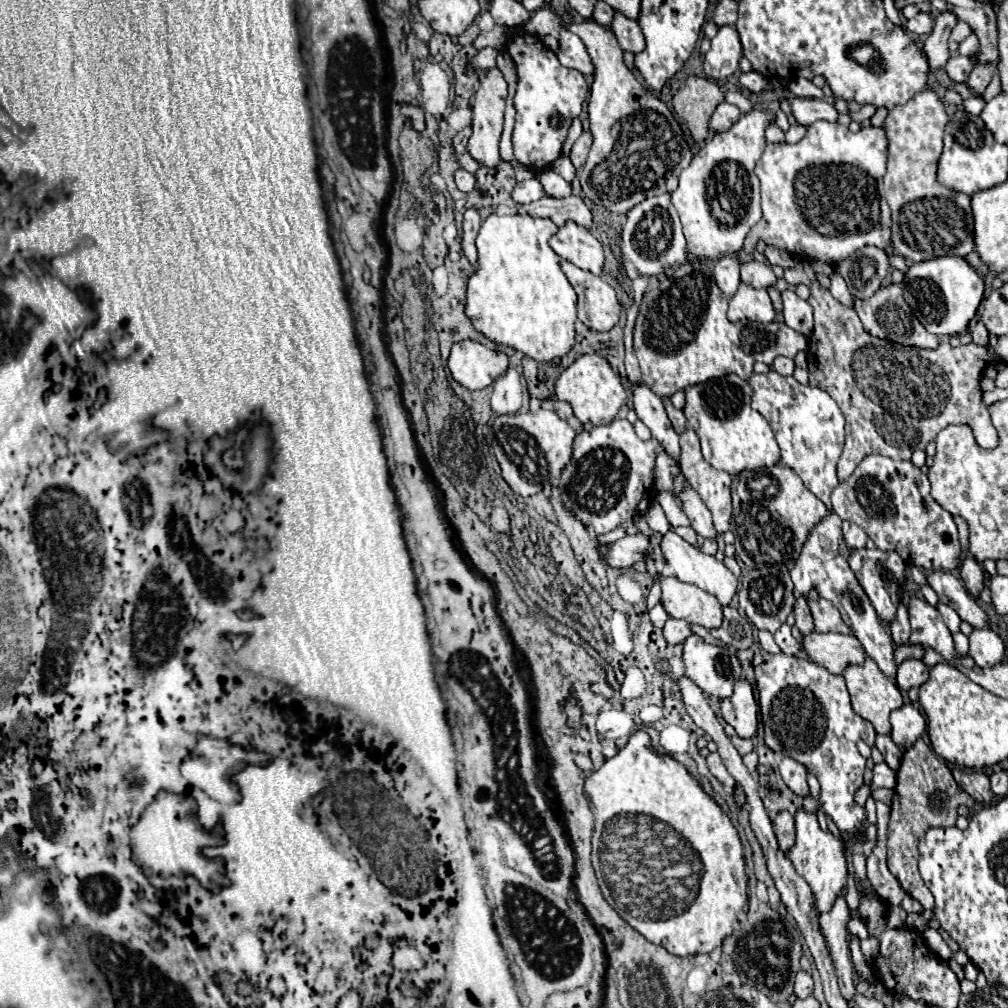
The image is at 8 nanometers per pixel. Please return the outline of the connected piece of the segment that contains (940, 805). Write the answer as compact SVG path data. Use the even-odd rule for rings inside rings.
M918 739L916 745L912 745L912 749L904 753L900 769L896 773L886 847L888 847L890 873L898 879L898 883L908 895L912 895L924 909L930 909L930 911L934 909L934 897L918 873L918 865L916 865L918 841L932 827L954 827L958 819L956 809L960 803L968 807L974 805L972 797L968 797L954 781L946 761L938 757L922 739Z

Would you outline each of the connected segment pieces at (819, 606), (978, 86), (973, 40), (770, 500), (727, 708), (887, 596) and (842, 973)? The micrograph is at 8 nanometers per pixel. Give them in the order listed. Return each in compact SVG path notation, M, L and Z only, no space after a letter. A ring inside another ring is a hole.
M822 597L818 601L812 601L812 599L806 599L806 601L814 619L816 633L830 633L830 631L844 633L844 635L852 633L852 627L844 623L844 619L840 617L840 611L836 609L836 605L832 605L832 601L826 601Z
M976 61L976 67L972 69L972 73L970 73L966 85L972 87L974 91L978 91L978 93L984 93L986 85L992 81L992 75L994 75L996 71L998 71L998 69L996 69L994 63L982 63L982 61Z
M970 33L970 35L960 43L960 47L958 47L956 53L958 53L958 55L966 55L966 57L978 57L978 55L980 55L980 41L978 41L978 37L976 37L974 33Z
M774 465L766 469L766 473L778 479L778 495L774 497L764 497L758 491L748 489L748 473L742 473L732 481L732 531L736 535L736 557L742 559L746 569L778 567L790 571L796 565L810 531L830 515L830 509L804 489L800 477L796 477L792 469Z
M740 679L734 685L734 693L728 699L722 699L722 717L730 723L738 737L752 739L758 729L758 705L754 701L752 687L746 679Z
M852 549L848 557L850 569L858 577L864 593L868 595L872 607L878 613L878 619L882 623L892 623L896 619L896 611L900 605L900 593L906 581L906 563L896 551L880 551L880 549Z
M838 897L838 901L834 903L834 907L828 913L820 915L820 927L822 933L826 937L826 943L830 947L830 955L834 961L834 969L838 975L838 985L842 991L842 997L846 1001L850 1001L854 997L854 985L852 985L852 961L850 961L850 949L848 949L848 941L850 935L846 931L846 923L848 923L848 905L842 897Z

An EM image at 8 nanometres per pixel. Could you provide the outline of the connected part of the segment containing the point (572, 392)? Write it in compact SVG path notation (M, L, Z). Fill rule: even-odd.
M580 355L556 381L556 399L568 401L574 409L574 415L586 425L608 425L618 411L626 405L626 389L620 375L610 367L610 363L600 355Z

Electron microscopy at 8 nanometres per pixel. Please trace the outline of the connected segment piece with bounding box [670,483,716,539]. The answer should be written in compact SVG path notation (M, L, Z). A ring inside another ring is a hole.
M684 483L680 493L674 493L674 491L670 491L670 493L674 495L674 501L682 509L682 513L690 519L696 533L702 535L702 537L712 537L714 539L716 531L714 531L714 525L712 525L710 511L704 505L704 501L700 499L700 495L694 491L694 487L690 483Z

